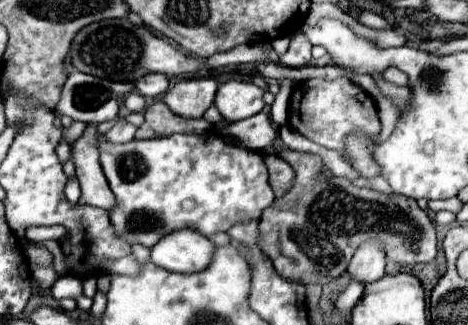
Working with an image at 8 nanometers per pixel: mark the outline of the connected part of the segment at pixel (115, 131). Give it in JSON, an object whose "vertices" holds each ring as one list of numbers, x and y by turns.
{"vertices":[[118,118,118,122,114,124,114,128,110,132,106,132,106,138,112,138,112,142,128,142,134,138,136,134,136,126,126,122,124,118]]}

